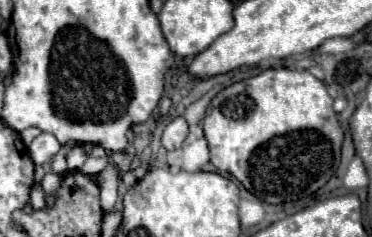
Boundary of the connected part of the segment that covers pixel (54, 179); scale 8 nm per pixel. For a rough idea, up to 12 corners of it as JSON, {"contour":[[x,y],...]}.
{"contour":[[48,172],[42,178],[42,188],[46,198],[58,190],[62,178]]}

